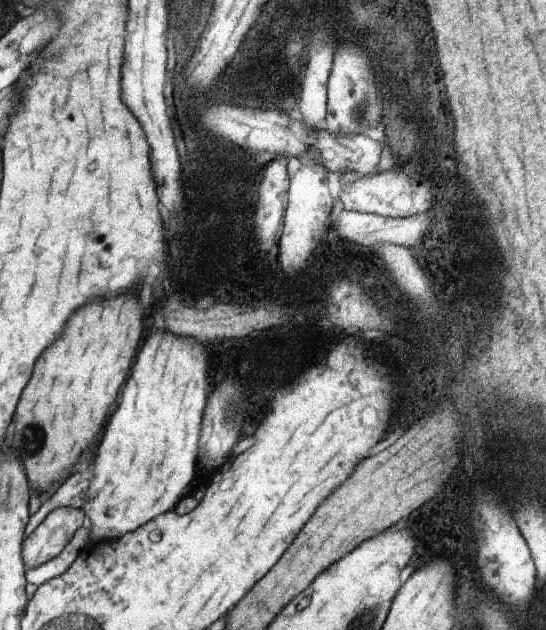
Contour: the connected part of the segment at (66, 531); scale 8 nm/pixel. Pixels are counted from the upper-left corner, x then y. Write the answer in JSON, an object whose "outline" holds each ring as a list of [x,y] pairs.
{"outline":[[[81,508],[53,511],[23,544],[22,554],[27,570],[36,569],[58,556],[73,538],[73,533],[83,527],[84,520]]]}

